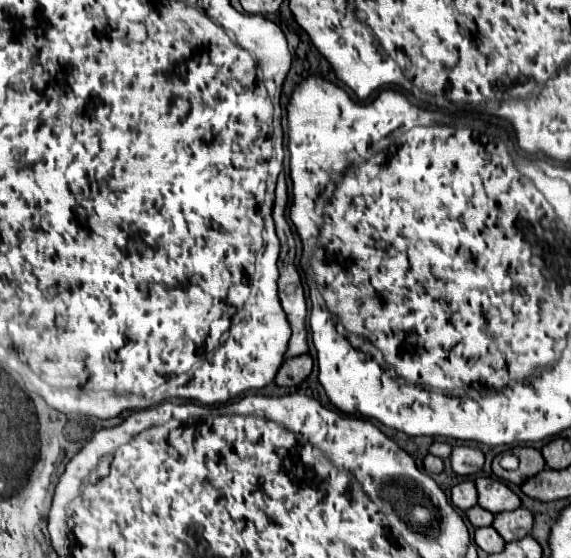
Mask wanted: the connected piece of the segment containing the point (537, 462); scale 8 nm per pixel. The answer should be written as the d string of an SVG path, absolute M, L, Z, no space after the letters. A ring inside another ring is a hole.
M512 448L510 452L514 456L518 456L520 466L514 472L508 472L508 470L502 470L500 468L498 458L496 458L492 462L492 472L500 480L506 480L506 482L512 482L512 484L522 486L522 482L526 482L528 478L532 478L534 474L538 474L540 470L544 470L544 458L542 458L542 454L538 450L534 450L534 448Z

